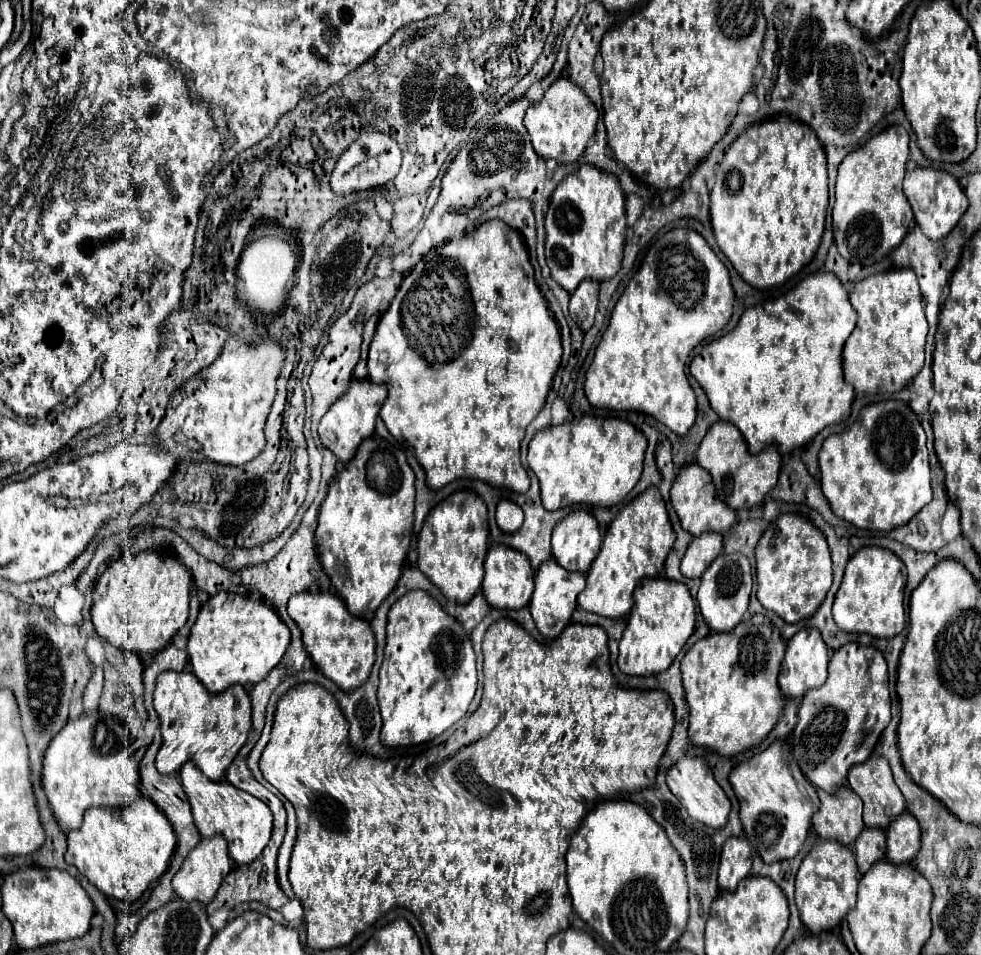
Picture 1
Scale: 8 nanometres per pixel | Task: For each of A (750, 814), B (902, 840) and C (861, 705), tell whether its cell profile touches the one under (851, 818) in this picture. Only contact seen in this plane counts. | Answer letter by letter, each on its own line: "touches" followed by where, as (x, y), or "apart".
A: touches (817, 809)
B: apart
C: touches (827, 791)

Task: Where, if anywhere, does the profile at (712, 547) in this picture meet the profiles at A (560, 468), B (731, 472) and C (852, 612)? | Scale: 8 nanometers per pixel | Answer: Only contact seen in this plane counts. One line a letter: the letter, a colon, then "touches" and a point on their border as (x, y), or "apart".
A: apart
B: apart
C: apart

